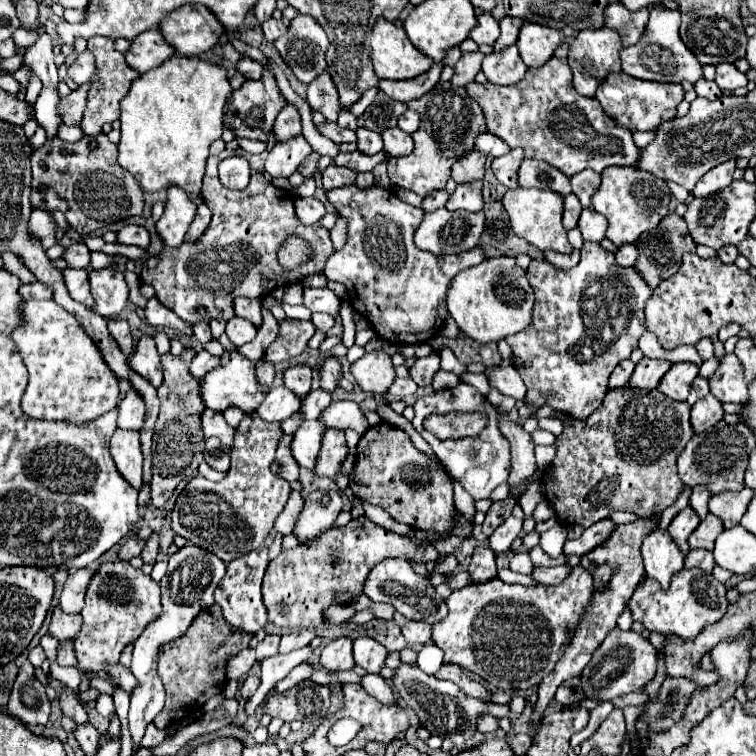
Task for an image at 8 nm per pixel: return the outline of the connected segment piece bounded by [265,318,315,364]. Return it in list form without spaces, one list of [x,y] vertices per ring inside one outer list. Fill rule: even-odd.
[[[287,318],[285,322],[281,322],[281,330],[279,330],[279,336],[277,340],[267,348],[265,352],[265,358],[269,362],[285,362],[285,360],[291,360],[295,356],[299,356],[305,346],[307,346],[307,340],[315,334],[315,328],[311,322],[305,322],[305,320],[291,320]]]

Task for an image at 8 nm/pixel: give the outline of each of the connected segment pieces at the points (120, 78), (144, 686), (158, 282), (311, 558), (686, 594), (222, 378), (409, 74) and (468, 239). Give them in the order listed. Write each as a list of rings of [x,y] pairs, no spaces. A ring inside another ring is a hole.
[[[93,36],[93,38],[89,40],[89,46],[87,46],[87,48],[89,48],[89,50],[95,54],[95,58],[97,58],[99,78],[97,78],[95,82],[91,82],[91,90],[89,90],[89,96],[87,96],[87,108],[85,108],[85,114],[83,114],[83,120],[81,120],[81,130],[83,130],[83,134],[97,136],[97,134],[101,132],[103,124],[111,124],[113,120],[119,118],[119,102],[121,102],[123,96],[127,96],[131,82],[133,82],[139,74],[125,64],[125,56],[115,50],[115,42],[113,42],[111,38]]]
[[[185,544],[179,548],[171,558],[169,558],[169,572],[165,578],[161,578],[161,604],[163,610],[155,622],[151,622],[143,634],[137,638],[135,648],[133,648],[133,660],[131,660],[131,672],[137,678],[139,686],[135,686],[135,694],[131,694],[131,710],[129,710],[129,730],[133,736],[133,750],[137,750],[139,740],[143,738],[145,726],[153,722],[153,718],[163,710],[163,700],[165,700],[165,688],[157,676],[157,650],[161,644],[171,642],[179,636],[185,634],[193,618],[213,604],[213,592],[217,584],[221,582],[225,574],[225,562],[215,558],[215,554],[205,552],[199,546]]]
[[[239,148],[235,154],[245,156],[247,162],[251,164],[249,186],[243,190],[225,188],[219,182],[217,166],[225,156],[229,156],[229,152],[225,150],[219,156],[209,156],[207,172],[203,178],[203,190],[201,190],[203,202],[213,212],[209,228],[193,244],[181,244],[177,248],[165,246],[161,250],[159,266],[153,272],[151,270],[141,272],[141,280],[145,284],[153,284],[157,300],[169,310],[173,310],[179,318],[191,324],[209,322],[211,318],[229,320],[233,316],[235,298],[239,296],[265,298],[279,284],[293,284],[309,274],[319,274],[323,272],[327,258],[335,252],[329,238],[329,230],[319,224],[315,226],[301,224],[293,210],[293,196],[287,190],[275,188],[265,178],[263,164],[267,158],[267,152],[249,154]],[[291,234],[299,234],[301,238],[309,240],[315,256],[311,258],[309,264],[301,266],[299,270],[285,272],[277,264],[277,248]],[[199,308],[205,310],[203,316],[197,312]]]
[[[365,516],[351,520],[343,528],[333,528],[319,534],[311,546],[299,544],[293,550],[281,552],[269,562],[261,588],[269,622],[281,628],[317,628],[323,624],[323,610],[333,602],[351,604],[353,598],[363,592],[369,570],[385,558],[435,562],[439,552],[431,542],[427,542],[427,546],[417,546],[409,536],[399,536],[383,526],[371,524]]]
[[[683,568],[679,574],[673,574],[671,586],[667,590],[663,590],[659,582],[651,582],[651,578],[639,582],[635,594],[627,602],[627,608],[631,610],[633,618],[639,620],[647,630],[659,634],[677,634],[681,638],[695,638],[703,626],[721,620],[721,616],[727,612],[725,592],[725,584],[715,580],[711,572]]]
[[[229,352],[227,362],[221,364],[219,368],[207,372],[201,380],[203,402],[207,408],[211,408],[215,412],[225,412],[231,406],[241,408],[243,412],[253,412],[261,406],[261,402],[265,400],[269,390],[271,390],[269,386],[259,384],[257,376],[255,376],[255,364],[251,360],[247,360],[245,356],[241,356],[239,352]]]
[[[379,18],[371,32],[371,60],[381,80],[407,80],[427,72],[433,62],[417,50],[401,24]]]
[[[439,208],[425,212],[423,222],[415,232],[415,244],[431,254],[461,254],[479,244],[479,236],[485,226],[483,212],[467,212]]]

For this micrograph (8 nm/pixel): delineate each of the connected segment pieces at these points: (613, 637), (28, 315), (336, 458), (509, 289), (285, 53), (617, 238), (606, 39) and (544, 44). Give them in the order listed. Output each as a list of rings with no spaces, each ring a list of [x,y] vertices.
[[[613,628],[603,640],[603,644],[595,650],[591,662],[581,672],[585,696],[591,700],[603,702],[603,700],[613,700],[615,696],[629,694],[643,688],[657,672],[657,654],[659,654],[657,648],[641,634]]]
[[[29,300],[23,308],[23,326],[13,330],[11,338],[19,346],[19,352],[25,360],[25,366],[29,370],[29,384],[25,390],[25,396],[21,400],[21,406],[25,414],[33,418],[47,418],[47,420],[71,420],[71,422],[87,422],[95,420],[101,414],[109,412],[117,406],[119,396],[119,380],[115,374],[111,374],[109,366],[103,360],[103,354],[95,346],[95,342],[89,338],[89,334],[79,326],[77,318],[63,310],[53,300]]]
[[[329,428],[327,434],[323,436],[323,444],[321,444],[313,474],[331,478],[341,490],[345,490],[345,486],[349,482],[341,470],[341,464],[345,462],[345,458],[347,458],[347,444],[345,444],[343,430]]]
[[[487,258],[453,278],[447,294],[447,308],[459,330],[471,340],[479,344],[499,342],[531,324],[533,288],[525,278],[525,270],[515,264],[515,258]]]
[[[295,16],[289,24],[289,32],[273,44],[297,80],[311,84],[315,76],[325,70],[325,50],[329,40],[315,18]]]
[[[611,166],[601,172],[601,178],[603,182],[599,190],[593,194],[593,208],[607,218],[607,238],[613,244],[621,246],[625,242],[637,242],[643,232],[655,228],[669,212],[671,192],[667,188],[667,182],[655,178],[651,172],[633,166]]]
[[[591,28],[591,30],[581,30],[573,44],[569,46],[569,66],[573,70],[573,84],[581,96],[593,98],[597,86],[607,78],[611,72],[621,72],[621,38],[615,30],[609,28]]]
[[[525,22],[519,30],[517,48],[523,62],[529,68],[543,66],[555,52],[555,48],[563,42],[563,30],[555,30],[549,26],[539,26],[533,22]]]

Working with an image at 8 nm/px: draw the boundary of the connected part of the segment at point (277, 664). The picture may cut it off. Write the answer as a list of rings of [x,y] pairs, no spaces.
[[[305,646],[301,650],[289,652],[289,654],[275,654],[271,658],[261,660],[261,686],[259,692],[267,694],[279,680],[283,680],[297,664],[307,662],[313,654],[311,646]]]

